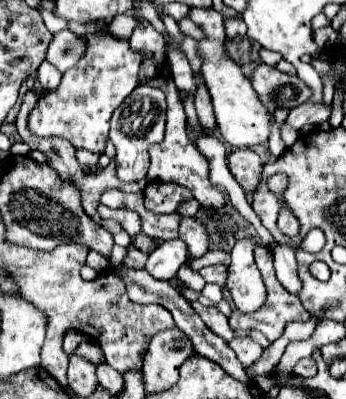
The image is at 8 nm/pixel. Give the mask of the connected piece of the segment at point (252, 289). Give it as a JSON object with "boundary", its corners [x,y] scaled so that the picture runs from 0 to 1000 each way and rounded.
{"boundary":[[[688,602],[671,622],[671,657],[659,667],[659,727],[688,782],[717,787],[757,772],[769,724],[734,659],[734,602]]]}

